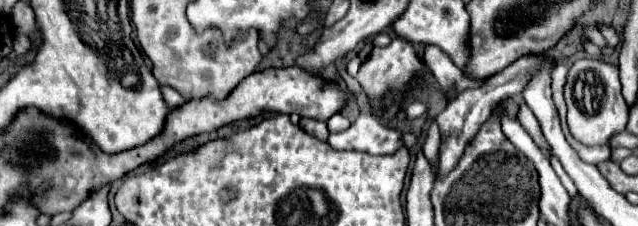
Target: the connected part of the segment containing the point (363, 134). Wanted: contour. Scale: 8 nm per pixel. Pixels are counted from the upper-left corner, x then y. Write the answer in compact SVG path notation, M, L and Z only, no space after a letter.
M345 56L339 58L335 62L335 66L339 71L339 77L347 84L349 92L355 94L355 100L357 100L361 112L349 130L339 132L339 134L329 134L327 142L337 150L359 150L359 152L369 152L373 156L385 156L385 154L397 152L403 146L403 142L401 142L403 134L395 128L387 130L387 126L371 114L363 88L359 86L359 82L355 78L349 76L342 65L344 58Z

